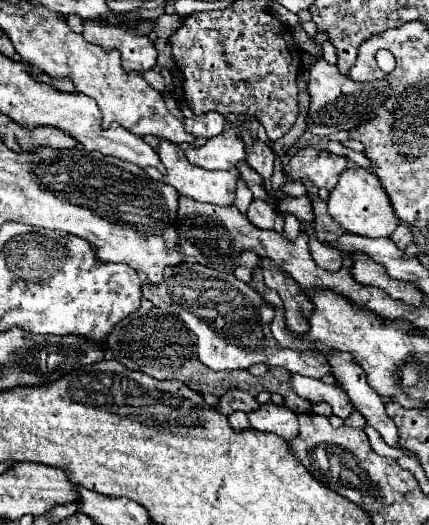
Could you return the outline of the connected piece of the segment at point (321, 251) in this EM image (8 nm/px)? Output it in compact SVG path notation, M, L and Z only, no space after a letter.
M302 224L302 228L309 235L308 248L310 248L310 254L312 254L314 262L316 262L316 266L318 266L318 268L324 268L324 270L328 270L328 272L340 270L340 266L342 266L342 256L340 256L340 252L334 250L334 248L330 248L330 246L320 244L320 242L316 240L314 227Z

